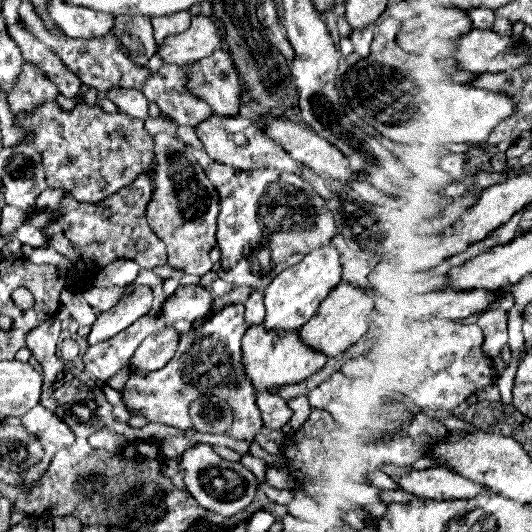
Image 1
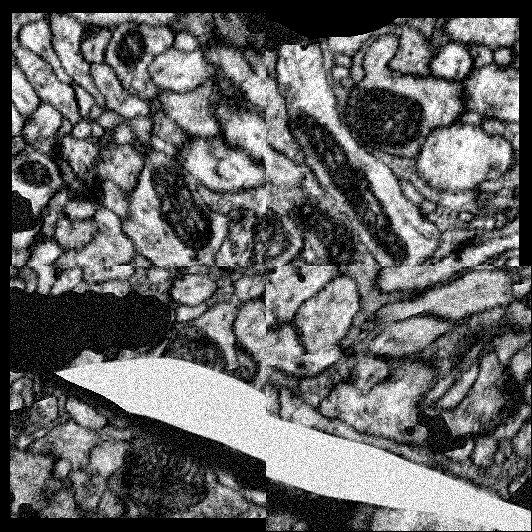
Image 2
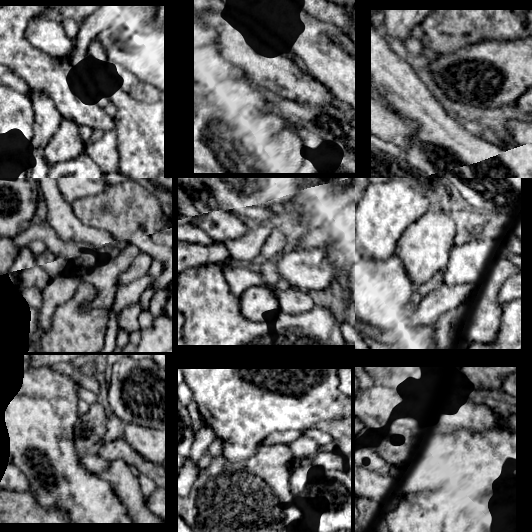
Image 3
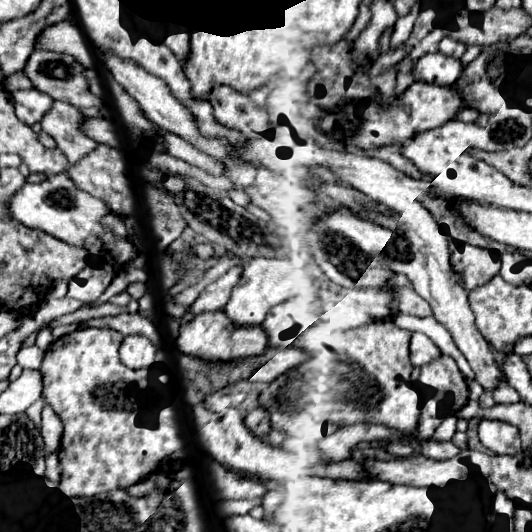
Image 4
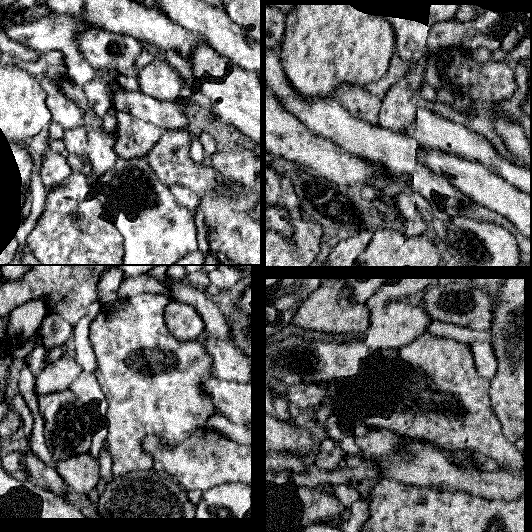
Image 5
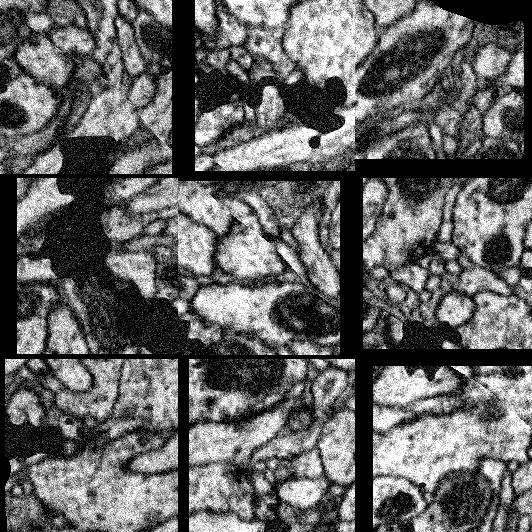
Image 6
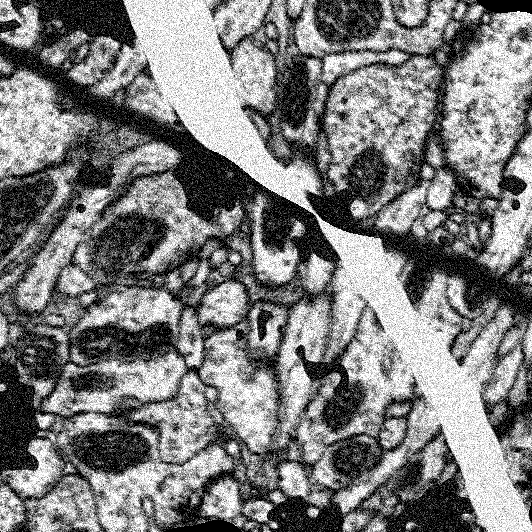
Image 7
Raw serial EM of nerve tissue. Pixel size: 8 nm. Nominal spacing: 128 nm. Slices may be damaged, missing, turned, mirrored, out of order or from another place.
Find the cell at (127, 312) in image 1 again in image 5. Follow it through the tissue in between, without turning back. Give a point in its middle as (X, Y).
(56, 378)

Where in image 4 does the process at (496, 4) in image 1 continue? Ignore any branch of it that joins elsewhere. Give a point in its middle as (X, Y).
(496, 26)

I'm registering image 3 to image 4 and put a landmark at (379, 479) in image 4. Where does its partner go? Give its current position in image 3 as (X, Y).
(490, 428)

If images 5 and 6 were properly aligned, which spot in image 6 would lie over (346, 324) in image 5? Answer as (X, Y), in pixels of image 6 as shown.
(247, 276)

